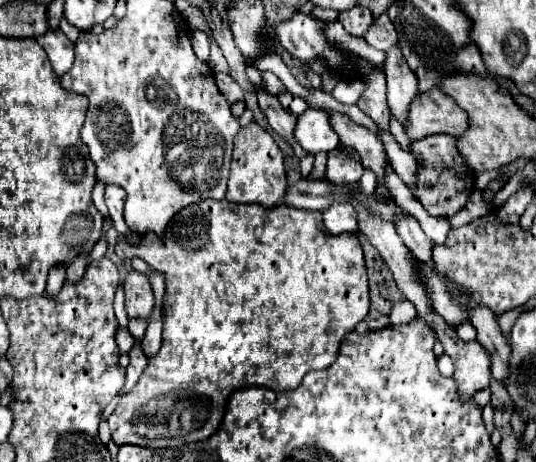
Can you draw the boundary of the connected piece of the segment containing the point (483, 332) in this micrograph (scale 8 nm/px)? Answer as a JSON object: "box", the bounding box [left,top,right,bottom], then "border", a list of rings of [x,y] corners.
{"box":[471,305,511,385],"border":[[[475,305],[471,309],[471,325],[477,329],[477,341],[491,355],[491,373],[493,379],[501,385],[507,385],[509,365],[511,365],[511,343],[501,333],[497,325],[497,317],[487,309],[487,305]]]}

